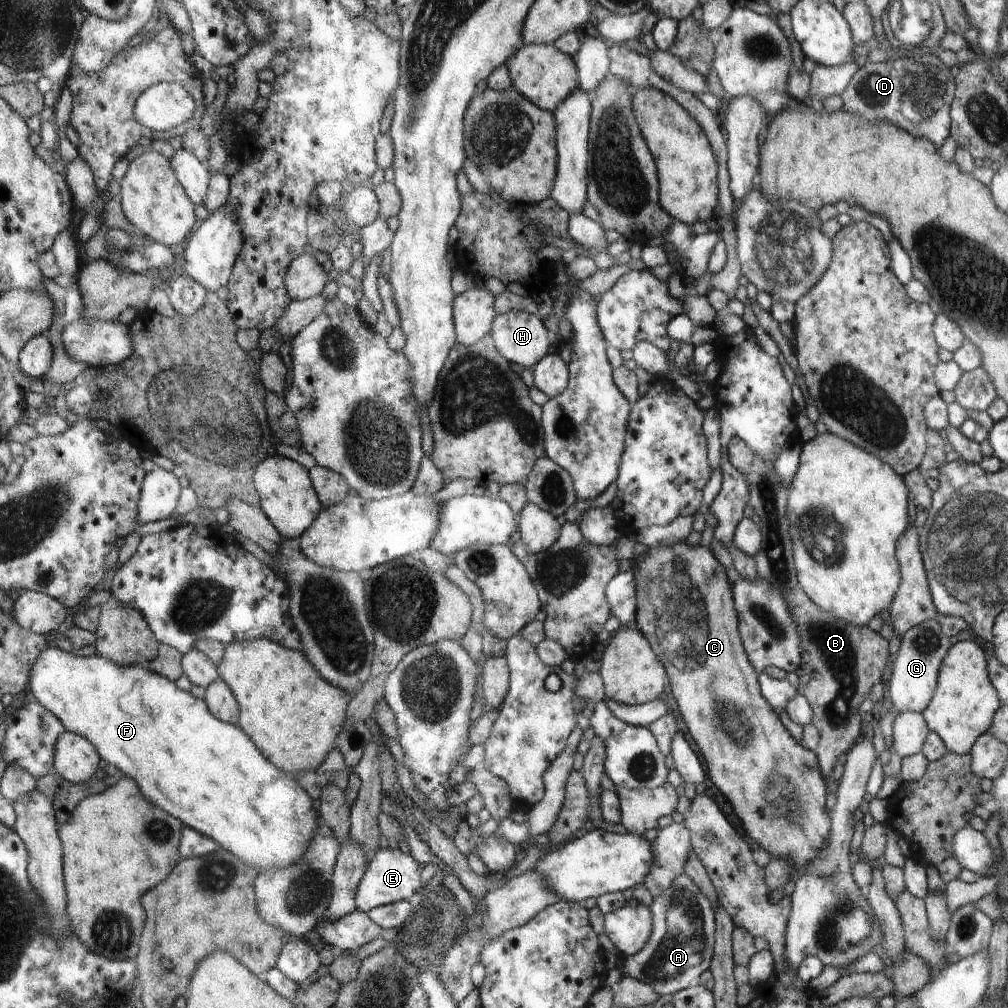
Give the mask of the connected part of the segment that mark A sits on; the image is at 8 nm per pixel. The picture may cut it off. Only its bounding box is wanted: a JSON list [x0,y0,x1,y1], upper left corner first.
[620,872,715,997]

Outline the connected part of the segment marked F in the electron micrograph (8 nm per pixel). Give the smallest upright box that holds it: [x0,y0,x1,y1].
[30,643,320,871]

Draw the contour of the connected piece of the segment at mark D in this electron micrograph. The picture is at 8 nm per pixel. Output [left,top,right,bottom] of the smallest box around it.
[841,55,954,146]

